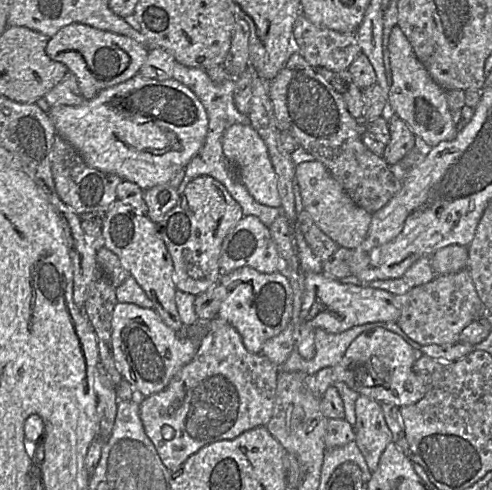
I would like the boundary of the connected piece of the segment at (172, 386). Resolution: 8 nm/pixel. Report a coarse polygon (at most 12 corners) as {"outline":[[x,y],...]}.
{"outline":[[209,321],[193,359],[140,398],[168,470],[266,426],[280,368]]}

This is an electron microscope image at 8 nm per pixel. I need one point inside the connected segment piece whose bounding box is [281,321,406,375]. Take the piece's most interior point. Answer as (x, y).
(330, 348)

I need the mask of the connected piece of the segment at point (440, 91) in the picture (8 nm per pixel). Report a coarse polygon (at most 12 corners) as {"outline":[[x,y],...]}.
{"outline":[[397,25],[387,112],[430,147],[458,129],[447,91]]}

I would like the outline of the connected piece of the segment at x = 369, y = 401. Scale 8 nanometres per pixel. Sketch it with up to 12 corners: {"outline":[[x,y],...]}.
{"outline":[[355,402],[355,442],[371,472],[393,434],[381,403]]}

